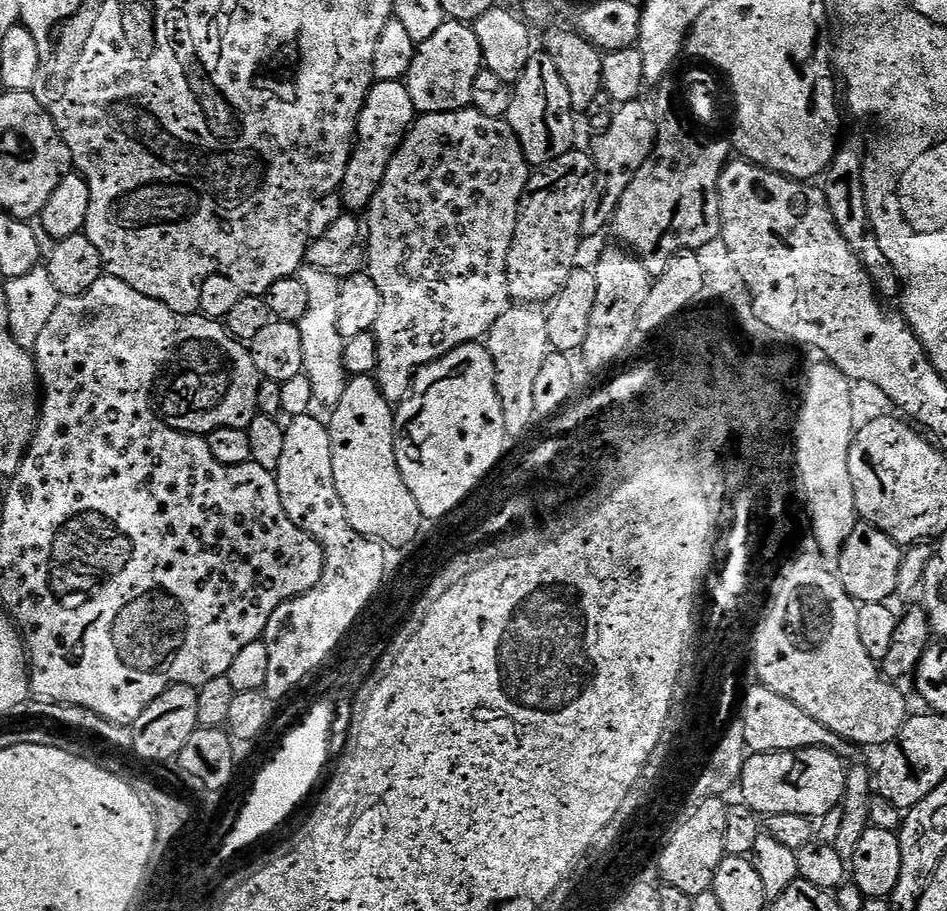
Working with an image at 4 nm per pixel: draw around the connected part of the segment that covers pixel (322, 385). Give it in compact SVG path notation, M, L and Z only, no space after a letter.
M307 266L301 267L298 279L302 282L302 286L306 286L306 294L310 301L306 314L298 322L302 334L304 372L307 375L316 376L316 381L310 385L313 397L317 401L328 399L331 401L338 392L338 384L337 388L335 384L336 376L344 376L346 372L344 367L346 338L340 332L338 312L338 298L340 297L342 280L335 271L326 268L309 268Z

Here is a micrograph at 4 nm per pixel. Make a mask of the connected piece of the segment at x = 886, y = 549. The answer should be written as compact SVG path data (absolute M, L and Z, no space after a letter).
M867 522L857 523L852 533L847 536L844 549L840 553L840 581L844 583L844 589L852 595L857 605L891 601L891 596L897 595L899 570L903 566L904 555L901 545L894 543L881 528Z

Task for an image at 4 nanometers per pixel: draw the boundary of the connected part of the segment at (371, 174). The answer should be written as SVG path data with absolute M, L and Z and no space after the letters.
M381 80L373 83L368 91L364 109L360 112L360 122L356 125L357 141L342 185L345 209L360 214L375 199L376 191L386 178L394 154L400 149L400 143L407 136L417 116L407 83L398 80Z

